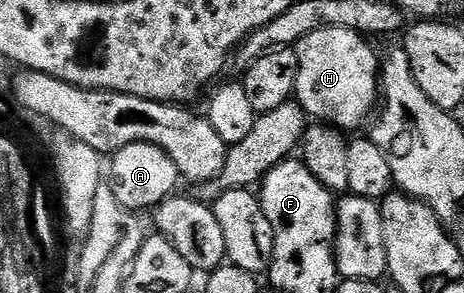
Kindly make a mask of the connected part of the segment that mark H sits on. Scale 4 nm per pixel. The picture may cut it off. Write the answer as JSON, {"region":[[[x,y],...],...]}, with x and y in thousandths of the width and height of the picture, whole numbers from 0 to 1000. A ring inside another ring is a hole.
{"region":[[[720,92],[662,113],[640,147],[644,249],[636,338],[668,410],[754,454],[806,389],[817,352],[817,188],[813,201],[795,147],[802,143],[789,123],[756,99]]]}

